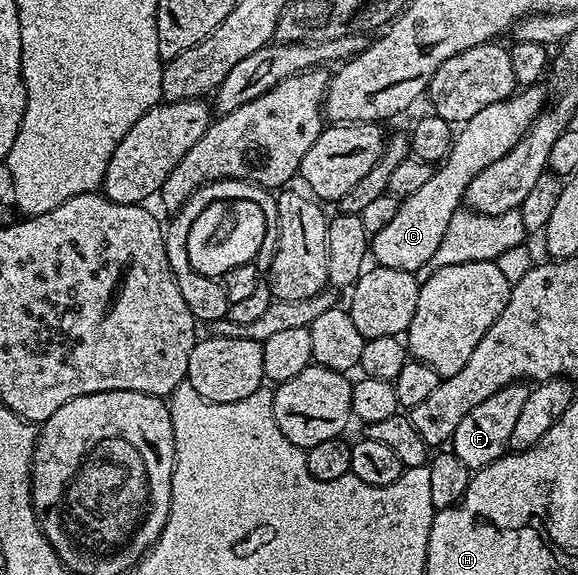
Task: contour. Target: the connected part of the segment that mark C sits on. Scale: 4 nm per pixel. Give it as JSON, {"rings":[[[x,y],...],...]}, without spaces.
{"rings":[[[532,86],[516,91],[501,102],[493,102],[493,106],[485,106],[485,110],[473,114],[473,118],[462,124],[455,132],[455,141],[451,143],[449,154],[432,171],[429,182],[425,182],[417,194],[402,197],[397,214],[389,221],[389,226],[370,237],[369,252],[378,267],[414,273],[419,267],[425,266],[436,253],[449,227],[449,218],[460,211],[471,179],[481,174],[485,166],[497,162],[497,158],[509,154],[531,129],[539,113],[544,111],[548,100],[541,89]]]}

